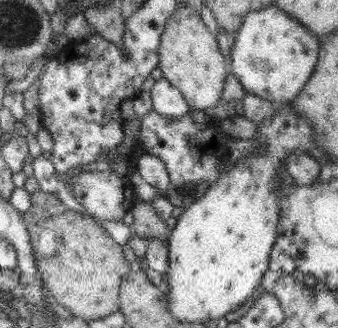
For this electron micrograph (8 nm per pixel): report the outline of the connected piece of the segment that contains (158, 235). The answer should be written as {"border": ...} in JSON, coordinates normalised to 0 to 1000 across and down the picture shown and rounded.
{"border":[[[399,591],[393,595],[393,631],[385,646],[393,652],[393,683],[385,689],[393,710],[417,729],[447,735],[470,729],[482,747],[500,747],[500,720],[494,683],[467,659],[450,619],[414,610]]]}

